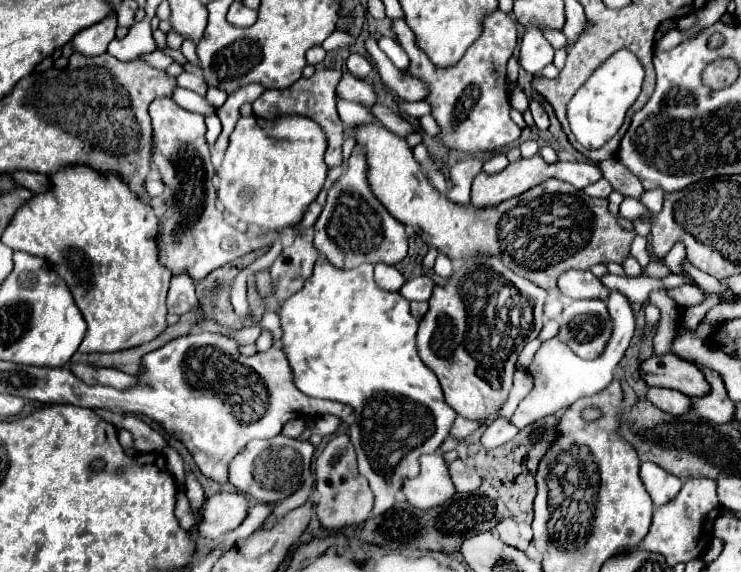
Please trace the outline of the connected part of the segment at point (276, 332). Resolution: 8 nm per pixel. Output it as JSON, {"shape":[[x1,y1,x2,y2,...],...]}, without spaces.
{"shape":[[264,312,262,320,258,322,258,328,260,328,260,330,272,332,274,340,280,340,282,330,280,330,280,318,278,318,278,312]]}

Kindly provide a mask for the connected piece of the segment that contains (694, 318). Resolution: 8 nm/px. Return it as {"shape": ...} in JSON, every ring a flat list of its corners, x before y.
{"shape":[[703,291,705,300,696,306,686,307,681,310,680,319,682,325,687,330,695,330,705,314,717,304,724,303,725,301,719,296]]}

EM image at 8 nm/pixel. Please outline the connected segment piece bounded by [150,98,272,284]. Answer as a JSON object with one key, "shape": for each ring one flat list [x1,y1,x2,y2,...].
{"shape":[[156,98,150,104,150,118,154,130,152,164,158,166,164,186,168,184,168,188,174,192,172,200,166,200,166,212,158,222,156,244,160,250,160,262,168,266,174,276,184,272,192,276,194,284,198,284,212,270,244,254,270,246,272,234,250,240,244,232,238,232,228,222,224,222,222,214,218,212,216,188,212,186,214,166,204,140,204,116,180,108,172,98]]}

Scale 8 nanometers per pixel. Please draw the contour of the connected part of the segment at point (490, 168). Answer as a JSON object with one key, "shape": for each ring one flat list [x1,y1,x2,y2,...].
{"shape":[[500,152,500,154,496,154,496,156,492,156,488,162,484,162,484,172,486,174,498,174,498,172,502,172,504,168,508,166,508,160,506,160,506,156]]}

